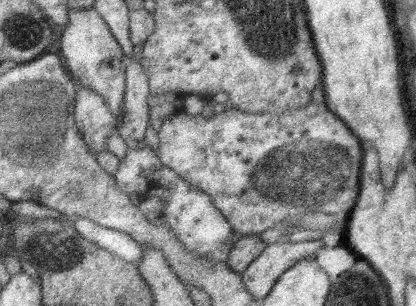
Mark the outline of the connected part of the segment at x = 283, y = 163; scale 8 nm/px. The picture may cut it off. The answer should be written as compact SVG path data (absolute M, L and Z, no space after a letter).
M308 103L304 107L294 107L276 115L270 113L244 113L238 109L226 109L224 113L214 115L212 119L204 119L202 115L186 115L184 111L176 111L172 113L164 125L158 131L158 159L162 161L162 165L170 167L178 177L182 177L186 183L190 183L196 189L202 189L214 203L214 207L226 217L226 221L230 223L232 231L240 233L240 235L256 235L262 233L266 229L272 229L276 223L284 223L284 221L298 221L300 217L304 217L306 213L326 213L326 215L336 215L336 213L350 213L358 201L358 191L360 191L360 167L362 167L362 145L360 139L322 103L322 105L314 105Z

